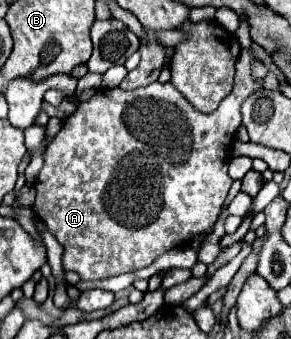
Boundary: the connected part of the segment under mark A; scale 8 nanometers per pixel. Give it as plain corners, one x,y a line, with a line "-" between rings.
242,50
240,52
240,58
236,62
236,80
234,80
234,90
230,96
226,96
222,102
220,102
220,110
214,110
212,114
202,114
198,112
176,88
172,82
166,82
166,84
160,84
160,82
154,82
150,86
144,86
144,88
136,88
136,90
120,90
120,88
104,88
104,90
98,90
88,102
80,102
78,104
78,110
64,120
64,126
62,130
54,136
52,144
46,146
46,152
44,152
44,166
40,170
40,176
34,184
36,188
36,202
32,206
34,214
46,222
48,230
54,234
54,238
64,246
64,254
62,254
62,268
64,272
78,272
82,276
82,280
102,280
102,278
110,278
110,276
116,276
116,274
124,274
124,272
136,272
140,268
146,268
150,266
160,254
172,250
172,248
178,248
178,246
188,246
192,238
200,236
200,234
206,234
214,228
216,220
218,220
218,214
220,214
220,208
228,196
228,190
232,186
232,178
228,176
228,162
230,162
230,150
228,146
234,142
234,134
242,122
242,116
240,116
240,106
242,102
256,90
262,88
262,82
256,84
252,80
252,72
250,72
250,66
252,66
252,56
248,54
248,50

